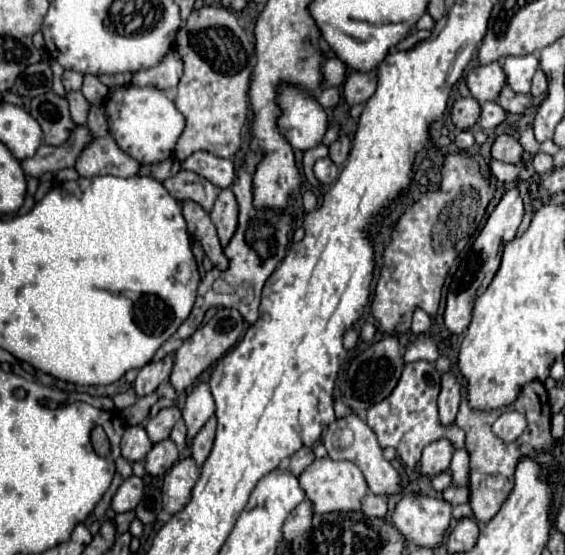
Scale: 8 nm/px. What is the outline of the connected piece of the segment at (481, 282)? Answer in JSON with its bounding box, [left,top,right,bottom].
[443,186,523,334]

